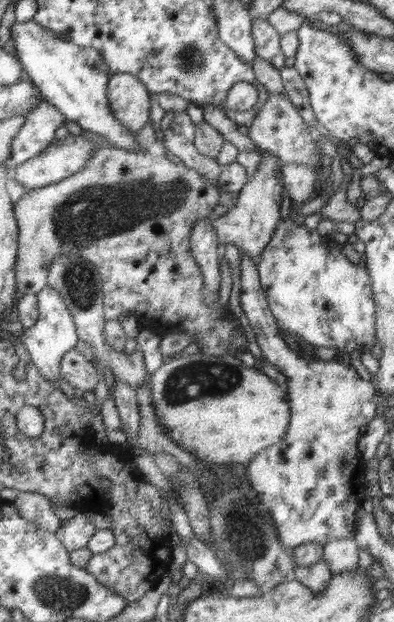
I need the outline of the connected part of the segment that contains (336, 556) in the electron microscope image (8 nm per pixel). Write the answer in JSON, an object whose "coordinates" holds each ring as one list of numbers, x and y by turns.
{"coordinates":[[354,537,326,542,322,546,322,559,326,562,331,576,341,574,358,566,358,548]]}

